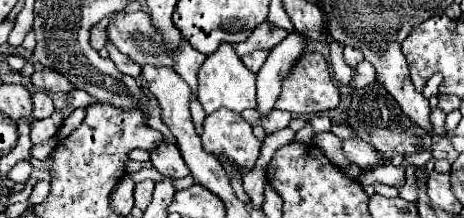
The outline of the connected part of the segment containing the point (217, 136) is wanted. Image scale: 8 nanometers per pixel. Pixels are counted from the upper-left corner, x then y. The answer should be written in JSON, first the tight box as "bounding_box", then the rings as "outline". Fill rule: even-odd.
{"bounding_box":[201,109,261,169],"outline":[[[219,109],[205,117],[201,143],[209,153],[225,153],[247,169],[253,169],[261,147],[251,125],[229,109]]]}

